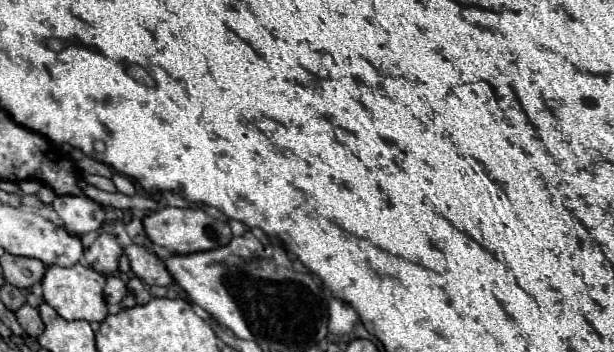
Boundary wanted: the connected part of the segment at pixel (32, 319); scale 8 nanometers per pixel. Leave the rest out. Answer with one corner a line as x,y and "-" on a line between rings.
24,304
24,306
16,312
16,318
18,318
20,326
24,328
24,332
28,332
30,336
40,336
40,334
42,334
42,330
44,330
42,318
40,318
38,310
32,308
30,304

